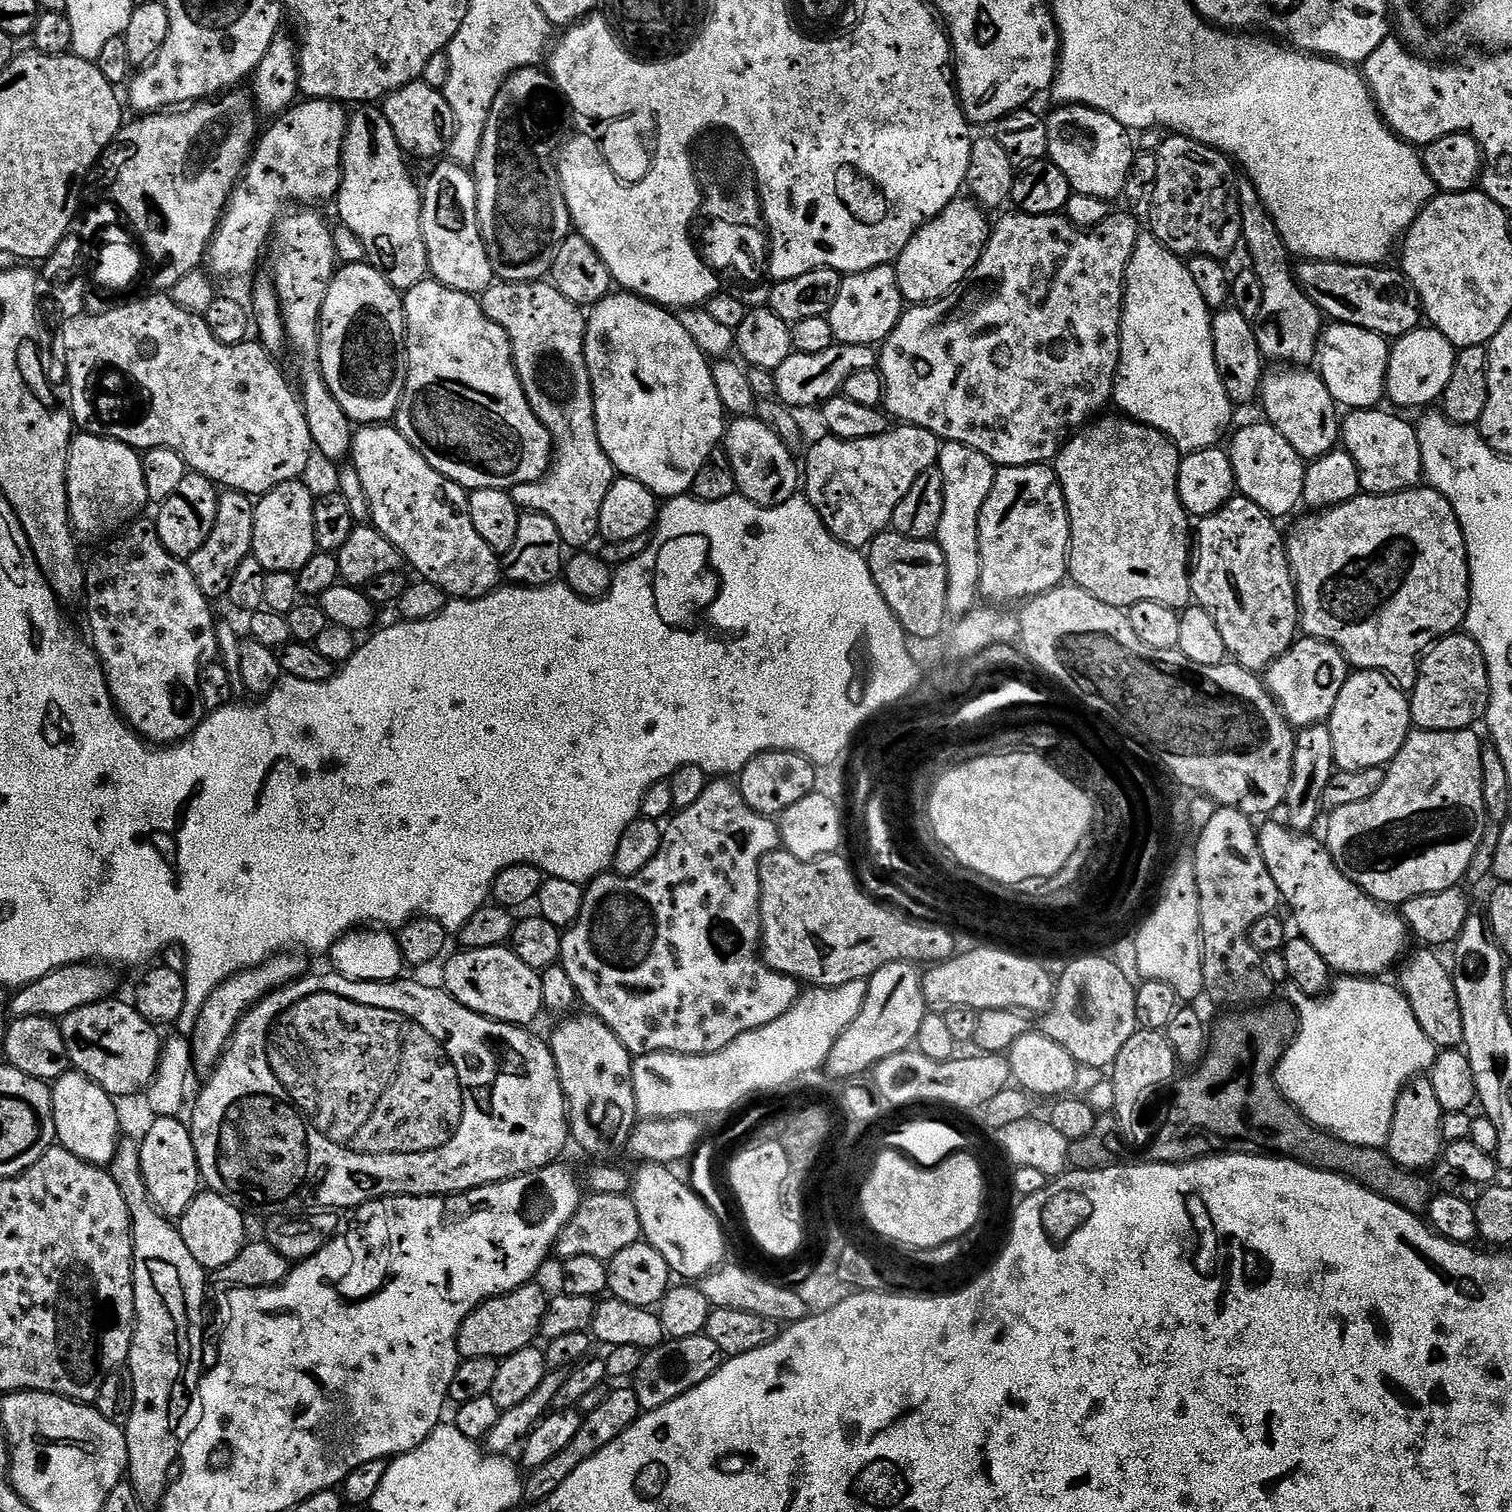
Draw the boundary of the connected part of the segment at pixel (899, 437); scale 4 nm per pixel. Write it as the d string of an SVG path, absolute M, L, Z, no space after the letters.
M901 423L896 427L882 433L880 436L871 436L870 438L862 438L861 440L839 440L837 436L831 434L825 435L825 440L818 441L817 444L809 450L808 457L805 458L804 464L802 460L802 488L803 491L804 488L808 491L808 493L806 493L808 503L816 507L816 512L819 514L820 519L823 520L824 525L832 531L832 536L838 538L844 544L849 544L851 548L857 550L867 549L868 545L872 543L872 539L875 538L875 536L879 536L881 532L885 531L885 529L891 525L888 523L891 522L892 515L894 515L893 520L897 515L896 507L898 507L900 503L902 503L901 505L905 503L904 495L915 486L916 479L918 479L919 476L931 466L931 464L933 467L933 465L939 461L940 450L942 447L940 437L935 436L933 432L926 430L925 428L915 428L912 424Z

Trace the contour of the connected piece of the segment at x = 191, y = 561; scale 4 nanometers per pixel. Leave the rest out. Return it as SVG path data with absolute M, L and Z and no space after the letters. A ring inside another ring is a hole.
M224 490L219 493L216 515L206 539L187 557L188 568L194 574L202 594L209 598L231 589L236 571L249 559L252 550L252 518L254 504L245 493ZM216 524L216 525L215 525ZM192 556L192 557L190 557Z

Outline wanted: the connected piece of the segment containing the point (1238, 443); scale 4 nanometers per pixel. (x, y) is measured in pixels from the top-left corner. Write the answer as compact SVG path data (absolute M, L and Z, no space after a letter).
M1261 422L1261 424L1248 424L1245 428L1238 429L1236 437L1232 440L1230 455L1232 457L1232 472L1236 475L1236 488L1239 495L1245 496L1250 502L1257 504L1260 509L1273 518L1288 516L1296 507L1301 507L1304 499L1306 464L1296 453L1294 446L1290 446L1290 442L1286 442L1286 438L1282 438L1282 434L1277 428L1267 422Z

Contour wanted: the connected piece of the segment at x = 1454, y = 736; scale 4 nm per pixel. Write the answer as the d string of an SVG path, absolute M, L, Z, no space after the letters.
M1416 730L1409 735L1403 748L1396 753L1396 759L1387 765L1386 775L1383 777L1380 789L1362 802L1347 804L1335 809L1328 820L1328 840L1326 847L1328 853L1334 858L1334 862L1350 879L1359 886L1367 896L1384 906L1402 906L1407 900L1413 900L1415 896L1427 896L1429 892L1444 892L1447 888L1457 887L1465 879L1468 867L1474 858L1480 845L1485 842L1484 820L1484 775L1482 774L1482 762L1480 753L1482 743L1475 736L1475 731L1461 730L1459 732L1425 732Z

